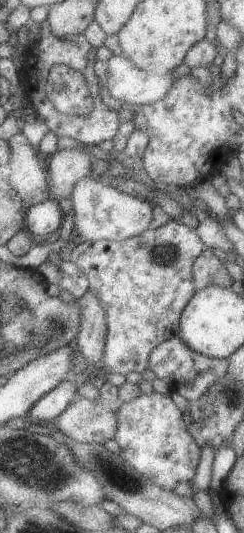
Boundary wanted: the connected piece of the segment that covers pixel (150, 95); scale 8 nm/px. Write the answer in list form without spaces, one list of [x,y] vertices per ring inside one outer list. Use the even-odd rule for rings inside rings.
[[[111,56],[107,60],[107,89],[109,95],[115,100],[122,103],[131,104],[148,104],[158,99],[163,99],[167,95],[167,91],[174,84],[173,70],[168,71],[165,75],[157,75],[157,73],[146,73],[141,71],[139,67],[135,67],[127,57]]]

